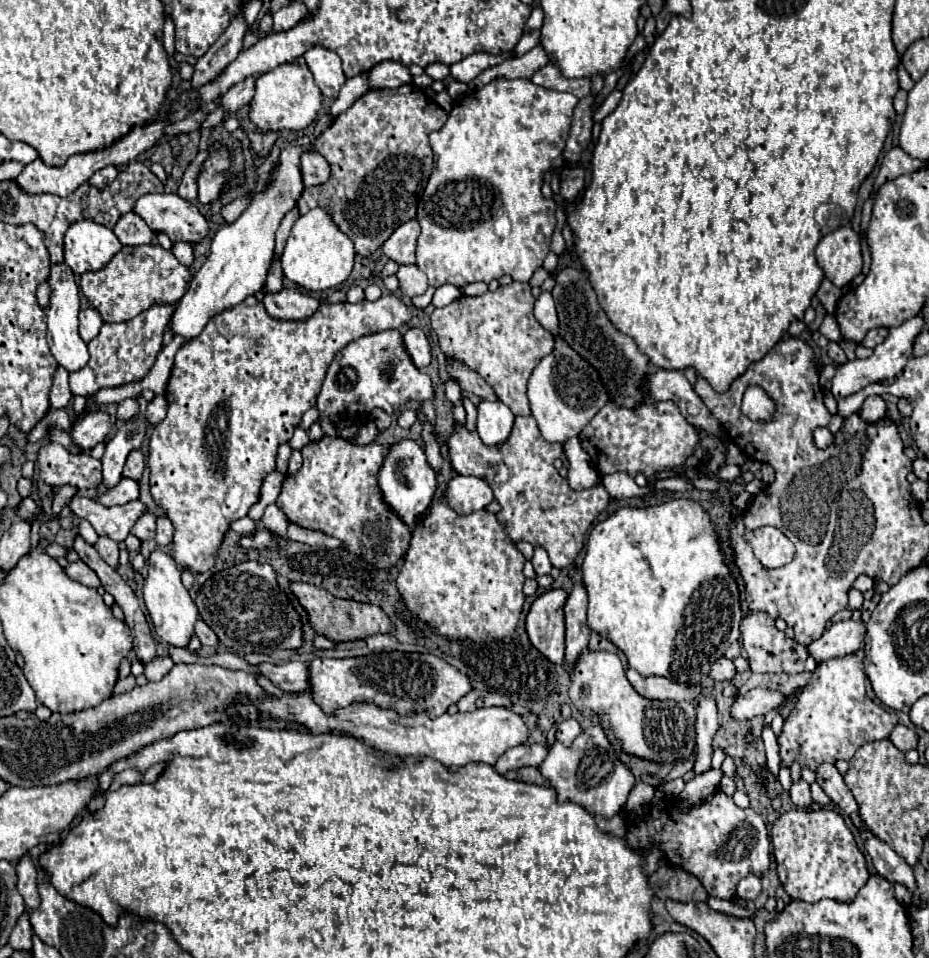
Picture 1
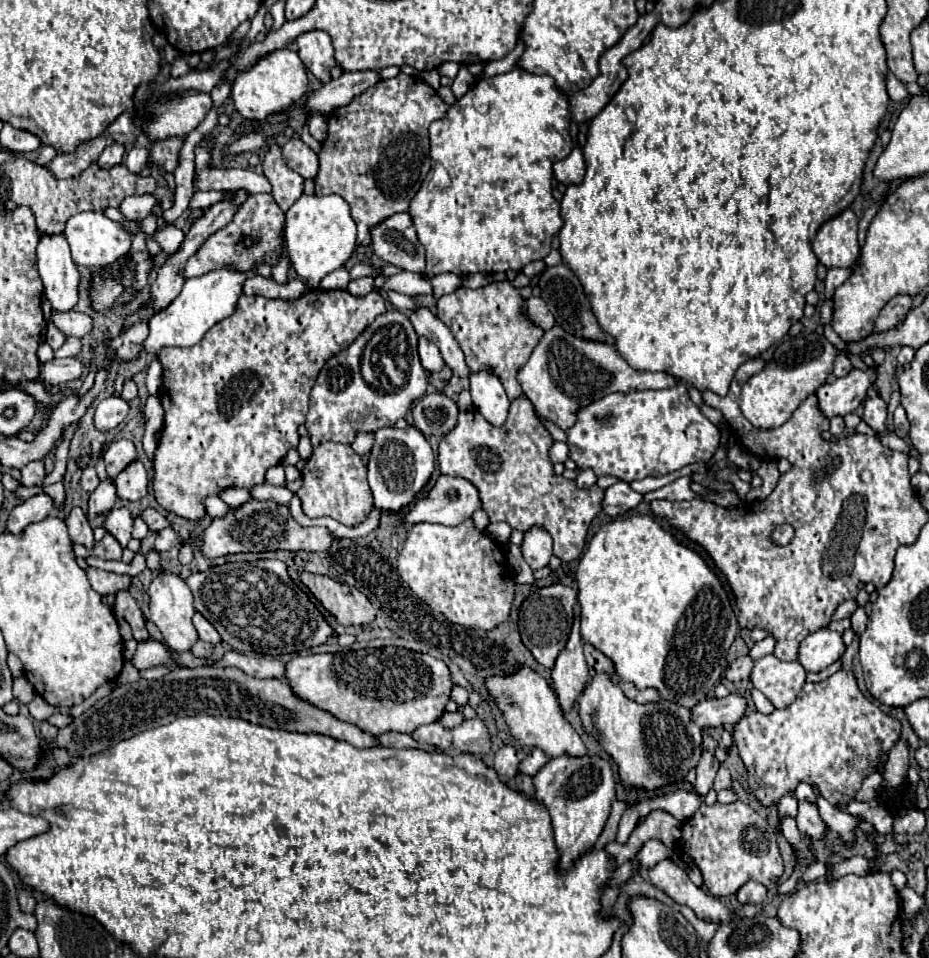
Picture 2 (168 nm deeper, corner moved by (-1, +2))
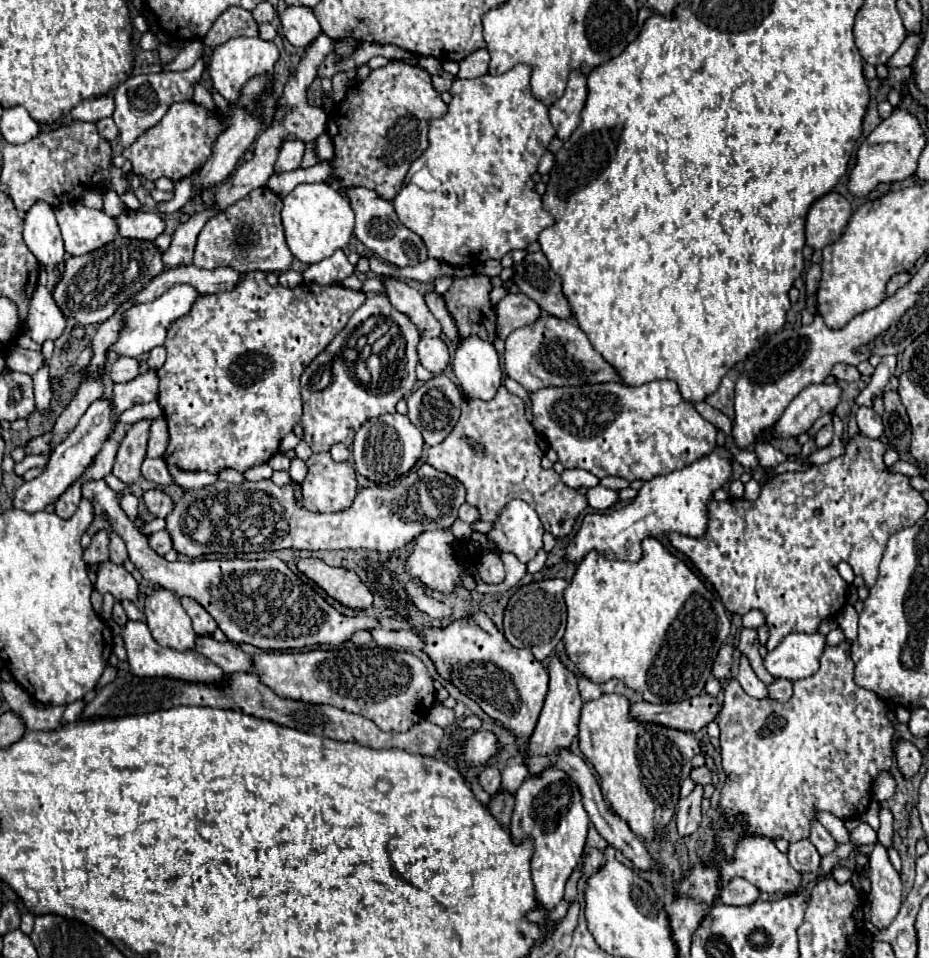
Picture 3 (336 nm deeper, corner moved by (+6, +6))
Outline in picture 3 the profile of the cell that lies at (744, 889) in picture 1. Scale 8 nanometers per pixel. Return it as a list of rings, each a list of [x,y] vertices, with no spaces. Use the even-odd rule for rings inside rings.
[[[732,878],[724,886],[724,890],[720,894],[722,902],[724,904],[732,904],[732,906],[752,904],[752,902],[758,900],[758,896],[760,896],[760,890],[754,884],[750,884],[748,880],[744,880],[744,878]]]

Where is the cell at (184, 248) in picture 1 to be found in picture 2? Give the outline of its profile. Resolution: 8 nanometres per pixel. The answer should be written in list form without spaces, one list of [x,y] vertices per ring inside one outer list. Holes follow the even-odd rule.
[[[167,224],[163,230],[155,230],[155,240],[163,248],[163,252],[169,256],[175,254],[175,250],[179,250],[179,246],[183,244],[183,238],[185,238],[185,234],[179,228],[175,228],[173,224]]]

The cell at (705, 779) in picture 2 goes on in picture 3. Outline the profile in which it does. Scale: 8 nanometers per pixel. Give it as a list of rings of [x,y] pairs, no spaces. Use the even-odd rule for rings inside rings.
[[[696,784],[694,792],[688,798],[682,798],[676,806],[676,822],[680,836],[690,836],[698,830],[702,822],[700,814],[700,802],[702,802],[702,786]]]

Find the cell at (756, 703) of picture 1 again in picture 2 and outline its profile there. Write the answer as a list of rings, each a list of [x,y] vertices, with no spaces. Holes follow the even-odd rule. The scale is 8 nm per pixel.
[[[729,694],[727,698],[703,700],[693,708],[693,722],[699,728],[709,726],[733,726],[747,714],[747,700],[741,694]]]

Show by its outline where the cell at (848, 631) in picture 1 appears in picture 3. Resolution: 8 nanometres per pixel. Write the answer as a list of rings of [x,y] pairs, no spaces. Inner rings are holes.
[[[788,634],[774,650],[764,658],[764,668],[774,678],[800,680],[812,676],[818,670],[820,654],[826,646],[822,634]]]

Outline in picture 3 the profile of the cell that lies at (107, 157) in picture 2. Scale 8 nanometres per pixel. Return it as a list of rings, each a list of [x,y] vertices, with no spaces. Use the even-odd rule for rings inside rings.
[[[102,118],[96,126],[98,126],[100,136],[102,136],[102,138],[106,138],[108,142],[110,142],[110,140],[114,140],[114,138],[118,136],[118,128],[116,128],[116,124],[114,124],[114,120],[112,120],[112,118]]]

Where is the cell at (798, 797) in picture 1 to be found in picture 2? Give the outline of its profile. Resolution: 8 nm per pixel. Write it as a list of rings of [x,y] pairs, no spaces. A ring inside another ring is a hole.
[[[799,800],[799,812],[795,820],[797,820],[797,828],[813,838],[821,838],[825,834],[825,822],[821,822],[815,802]]]

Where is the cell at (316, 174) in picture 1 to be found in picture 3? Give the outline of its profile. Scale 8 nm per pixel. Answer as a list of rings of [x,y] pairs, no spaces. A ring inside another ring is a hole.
[[[288,138],[280,148],[280,154],[278,154],[274,170],[278,174],[280,172],[288,172],[288,170],[296,170],[296,168],[300,168],[302,156],[304,156],[304,142],[300,142],[296,138]]]

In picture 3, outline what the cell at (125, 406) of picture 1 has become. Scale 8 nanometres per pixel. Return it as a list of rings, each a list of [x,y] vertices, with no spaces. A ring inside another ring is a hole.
[[[120,356],[116,360],[116,364],[112,366],[112,380],[118,382],[130,382],[132,378],[136,378],[140,372],[140,362],[136,358],[128,358],[128,356]]]

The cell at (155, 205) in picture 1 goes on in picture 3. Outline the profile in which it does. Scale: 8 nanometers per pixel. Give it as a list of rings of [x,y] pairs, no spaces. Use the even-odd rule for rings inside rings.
[[[106,190],[104,192],[104,206],[102,206],[102,212],[106,212],[108,216],[118,216],[118,214],[122,214],[124,210],[126,210],[126,206],[122,204],[122,200],[118,198],[118,194],[114,192],[114,190]]]

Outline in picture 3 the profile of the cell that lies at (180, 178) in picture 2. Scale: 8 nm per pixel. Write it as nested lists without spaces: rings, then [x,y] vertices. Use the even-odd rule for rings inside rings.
[[[72,202],[56,208],[56,220],[62,230],[64,248],[70,256],[88,254],[116,236],[114,218],[102,210],[86,208],[82,202]]]

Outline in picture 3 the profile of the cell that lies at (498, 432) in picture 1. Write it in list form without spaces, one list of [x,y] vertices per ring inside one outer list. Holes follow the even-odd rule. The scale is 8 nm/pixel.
[[[468,336],[458,344],[452,370],[468,398],[492,400],[502,382],[498,352],[492,342],[480,336]]]

